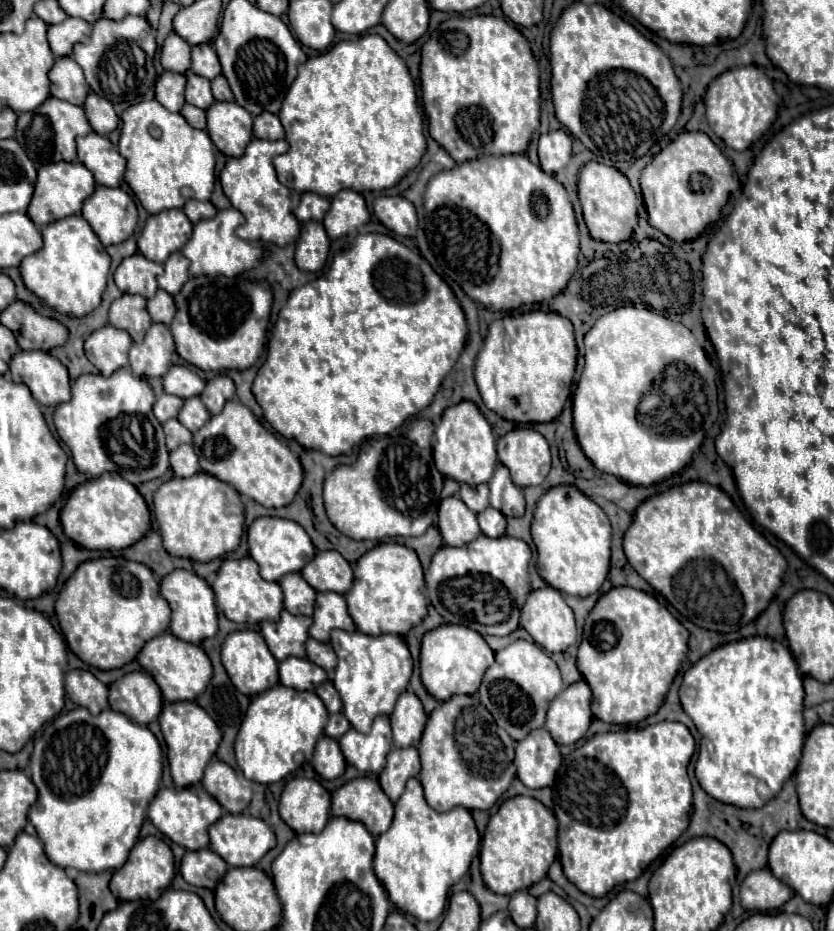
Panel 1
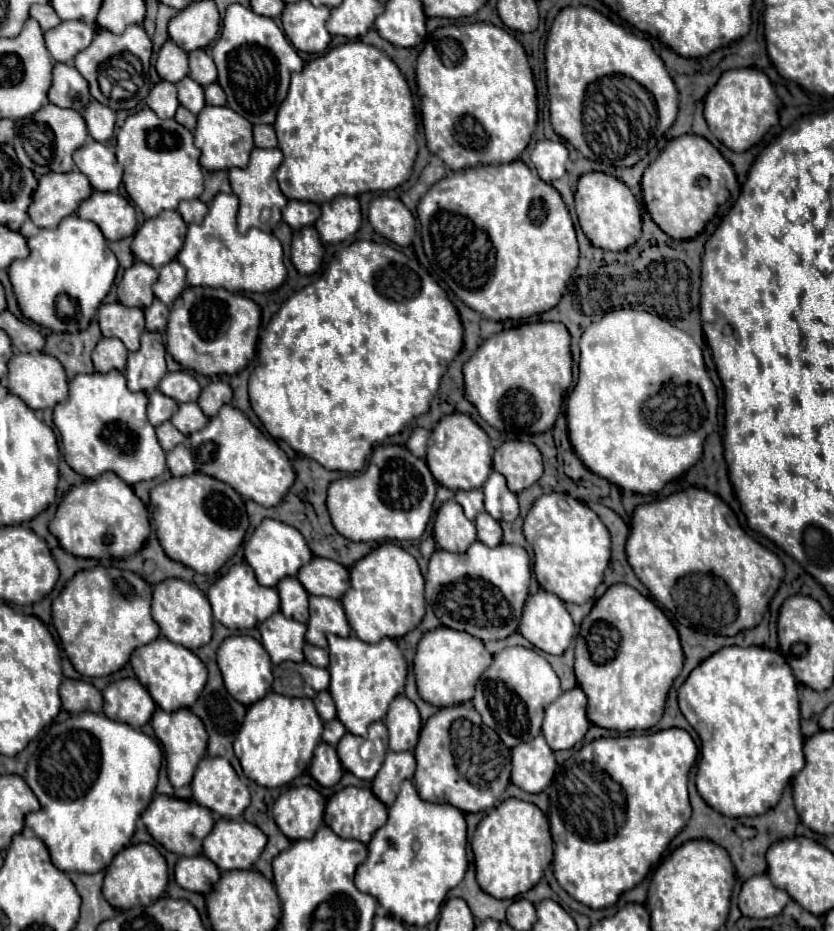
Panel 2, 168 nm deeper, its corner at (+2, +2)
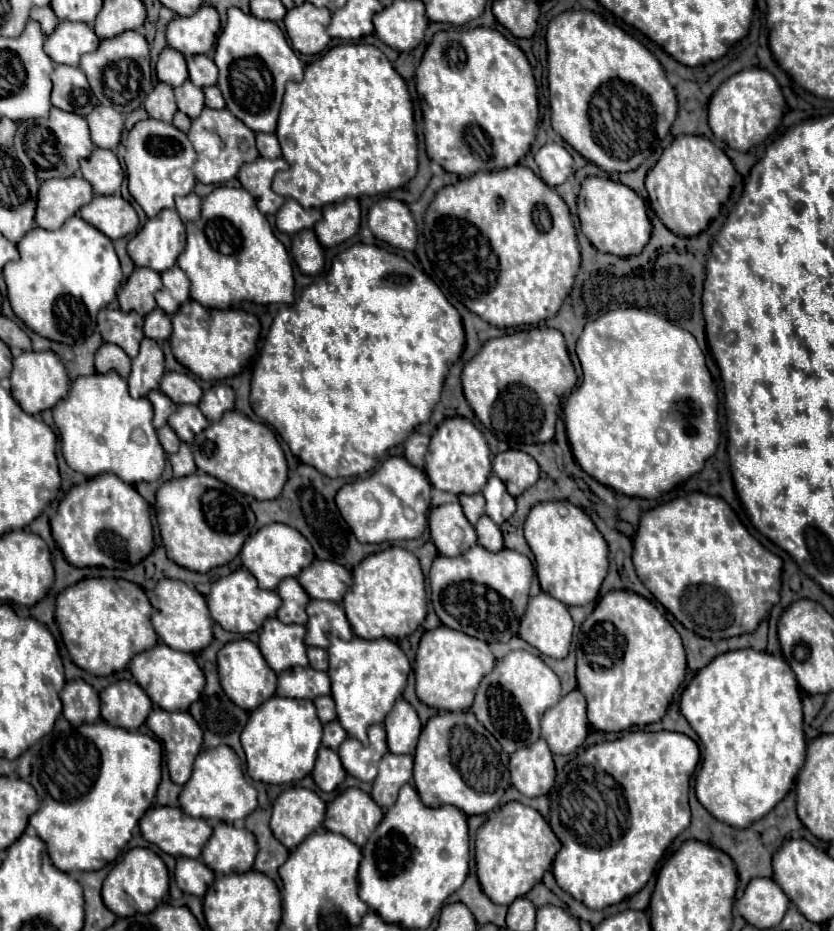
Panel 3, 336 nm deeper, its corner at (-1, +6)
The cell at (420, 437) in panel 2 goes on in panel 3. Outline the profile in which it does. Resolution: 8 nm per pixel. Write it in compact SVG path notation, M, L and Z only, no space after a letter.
M411 433L405 441L405 459L413 463L415 467L423 467L425 463L425 453L427 453L429 437L421 433Z

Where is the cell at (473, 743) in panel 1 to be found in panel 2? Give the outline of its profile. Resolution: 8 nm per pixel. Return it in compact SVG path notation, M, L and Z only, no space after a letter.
M460 703L438 709L422 727L414 755L418 761L414 785L418 787L420 797L430 803L454 805L464 813L490 809L496 803L496 799L500 801L502 785L506 789L506 785L510 783L510 749L502 743L502 739L498 739L494 729L482 723L482 717L478 715L478 711L474 711L472 703Z

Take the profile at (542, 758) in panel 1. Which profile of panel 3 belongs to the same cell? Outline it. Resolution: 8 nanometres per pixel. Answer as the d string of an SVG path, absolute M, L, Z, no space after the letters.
M539 739L511 755L509 761L511 783L525 797L547 795L555 783L555 765L549 745Z

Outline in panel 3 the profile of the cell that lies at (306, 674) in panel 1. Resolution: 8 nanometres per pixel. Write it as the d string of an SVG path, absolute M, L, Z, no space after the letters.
M311 667L307 669L293 669L279 673L277 683L277 695L289 697L289 699L315 699L321 695L331 693L331 681L329 675L323 671L315 671Z

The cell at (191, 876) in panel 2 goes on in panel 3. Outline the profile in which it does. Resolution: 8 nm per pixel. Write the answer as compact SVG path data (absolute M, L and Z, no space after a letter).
M177 857L177 869L175 869L175 883L183 893L203 897L209 885L213 883L215 875L213 871L201 861L201 859L189 859L189 857Z

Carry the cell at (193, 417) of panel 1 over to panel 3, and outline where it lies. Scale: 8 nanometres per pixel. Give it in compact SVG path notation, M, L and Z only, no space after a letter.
M179 405L177 411L169 417L169 427L177 431L177 437L185 443L193 443L195 435L199 435L209 421L203 417L197 405Z

